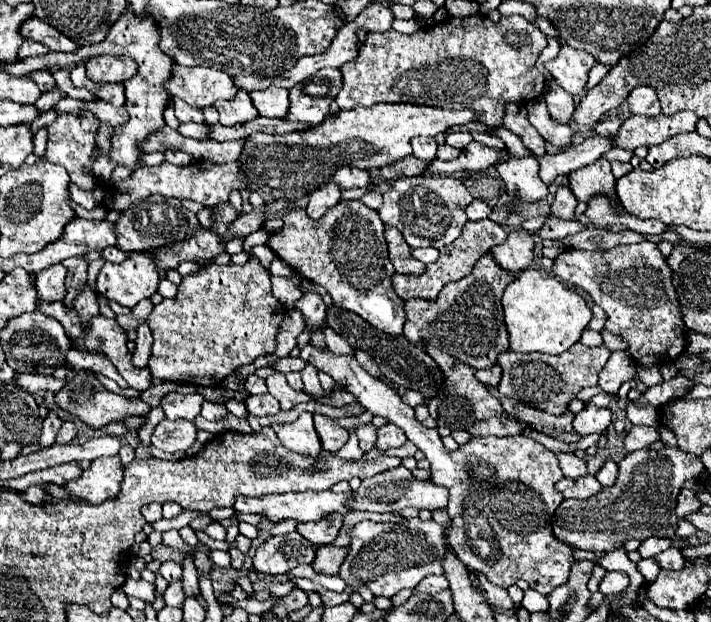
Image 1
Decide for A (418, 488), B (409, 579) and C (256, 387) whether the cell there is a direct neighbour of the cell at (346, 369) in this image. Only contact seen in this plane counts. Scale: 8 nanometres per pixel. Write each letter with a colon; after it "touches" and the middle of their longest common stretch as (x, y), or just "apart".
A: touches (443, 487)
B: touches (446, 538)
C: apart

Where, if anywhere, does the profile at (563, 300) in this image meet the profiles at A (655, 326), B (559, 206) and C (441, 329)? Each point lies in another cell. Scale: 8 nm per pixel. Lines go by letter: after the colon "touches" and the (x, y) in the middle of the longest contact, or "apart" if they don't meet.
A: touches (559, 280)
B: apart
C: touches (503, 312)

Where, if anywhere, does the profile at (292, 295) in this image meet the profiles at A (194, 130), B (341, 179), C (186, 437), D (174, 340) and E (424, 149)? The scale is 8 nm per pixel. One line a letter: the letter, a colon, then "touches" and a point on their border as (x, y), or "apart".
A: apart
B: apart
C: apart
D: touches (275, 296)
E: apart

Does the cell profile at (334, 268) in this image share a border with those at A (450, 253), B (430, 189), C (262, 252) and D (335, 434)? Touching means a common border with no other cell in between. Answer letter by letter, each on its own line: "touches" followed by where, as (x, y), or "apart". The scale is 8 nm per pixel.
A: touches (393, 289)
B: touches (379, 217)
C: touches (270, 249)
D: apart

